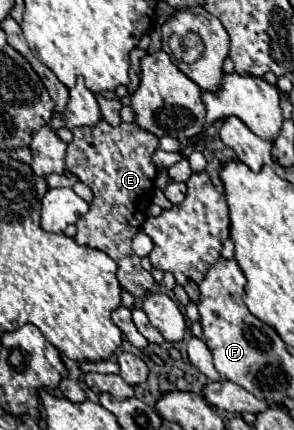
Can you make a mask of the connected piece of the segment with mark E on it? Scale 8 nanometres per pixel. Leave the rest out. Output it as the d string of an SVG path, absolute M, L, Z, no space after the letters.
M100 120L96 128L72 128L74 140L66 150L66 170L72 172L80 182L92 190L90 210L76 222L76 244L106 252L118 264L120 288L130 292L134 298L152 294L158 286L150 272L140 266L140 256L132 250L132 238L142 230L148 218L148 206L152 204L154 180L158 174L152 154L158 148L158 138L140 128L136 122L110 126Z

